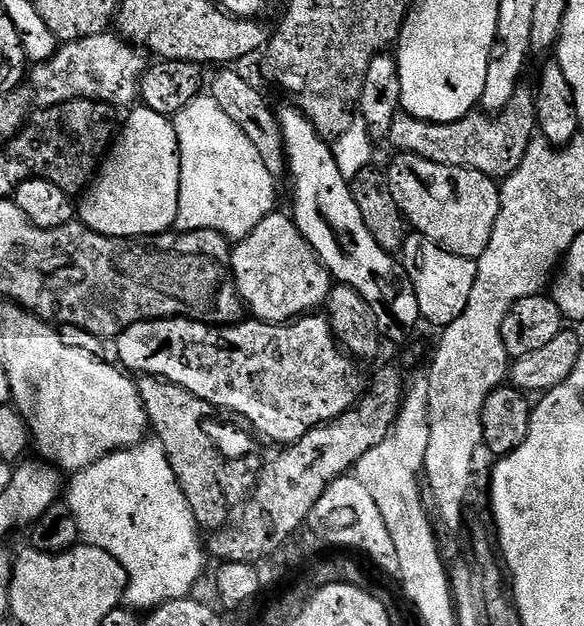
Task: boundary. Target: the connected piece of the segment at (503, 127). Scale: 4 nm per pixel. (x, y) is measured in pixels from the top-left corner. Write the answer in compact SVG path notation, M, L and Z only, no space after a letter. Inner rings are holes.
M521 88L509 100L509 104L504 110L498 111L494 116L487 112L472 112L466 114L460 122L426 122L420 118L410 116L400 116L395 119L391 129L390 145L396 147L396 151L404 154L416 154L425 160L433 160L437 164L449 164L450 166L464 166L470 170L476 170L482 174L487 174L496 180L509 177L523 160L531 143L531 139L537 134L537 119L535 116L535 94Z

